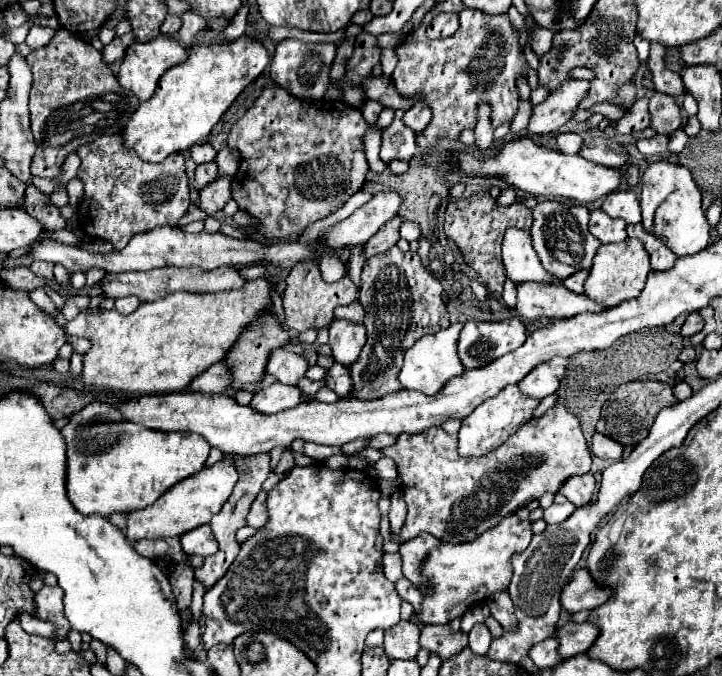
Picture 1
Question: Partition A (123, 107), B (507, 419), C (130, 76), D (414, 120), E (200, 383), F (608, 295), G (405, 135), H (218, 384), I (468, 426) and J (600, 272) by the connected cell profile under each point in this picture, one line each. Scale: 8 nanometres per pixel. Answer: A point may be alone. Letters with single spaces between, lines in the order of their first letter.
A
B I
C
D
E H
F J
G

